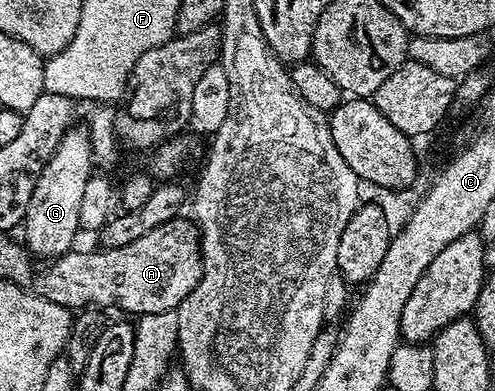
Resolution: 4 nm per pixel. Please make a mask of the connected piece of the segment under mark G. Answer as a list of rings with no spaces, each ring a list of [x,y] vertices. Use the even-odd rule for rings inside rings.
[[[74,126],[65,133],[65,137],[59,142],[55,154],[43,166],[39,178],[35,182],[35,190],[31,194],[31,202],[27,206],[25,223],[23,225],[23,243],[34,257],[41,262],[52,262],[58,256],[74,251],[77,240],[77,232],[82,231],[79,222],[79,205],[83,198],[83,193],[87,187],[90,176],[94,175],[95,161],[93,158],[93,142],[89,139],[88,131],[84,127]]]

